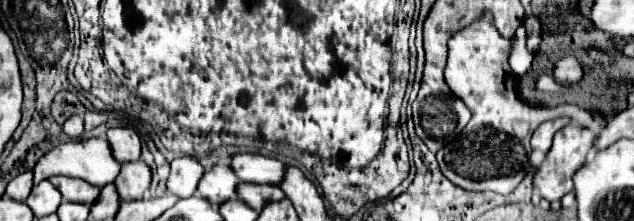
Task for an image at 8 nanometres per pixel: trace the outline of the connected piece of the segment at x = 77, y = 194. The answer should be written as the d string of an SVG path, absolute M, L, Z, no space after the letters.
M49 177L49 181L61 191L65 201L75 201L75 203L85 203L91 205L95 203L97 195L99 195L99 187L83 181L83 179L75 179L75 177Z

